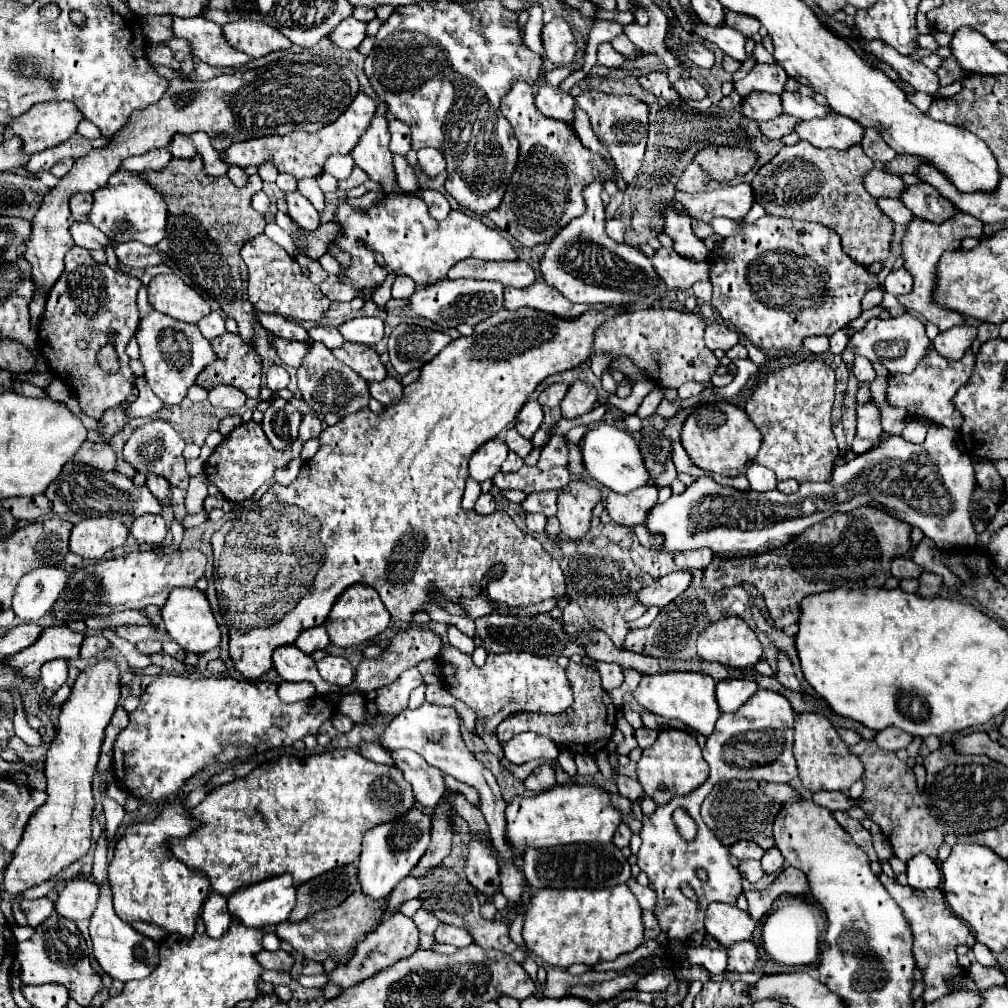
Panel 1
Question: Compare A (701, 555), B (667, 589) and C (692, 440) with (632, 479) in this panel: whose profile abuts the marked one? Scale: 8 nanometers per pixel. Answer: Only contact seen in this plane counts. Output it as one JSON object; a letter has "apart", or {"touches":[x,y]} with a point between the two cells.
{"A":"apart","B":"apart","C":"apart"}

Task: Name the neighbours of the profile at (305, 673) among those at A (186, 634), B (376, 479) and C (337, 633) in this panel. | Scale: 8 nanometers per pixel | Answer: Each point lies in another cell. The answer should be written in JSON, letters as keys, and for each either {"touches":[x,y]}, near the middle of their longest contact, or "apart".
{"A":"apart","B":{"touches":[277,648]},"C":"apart"}

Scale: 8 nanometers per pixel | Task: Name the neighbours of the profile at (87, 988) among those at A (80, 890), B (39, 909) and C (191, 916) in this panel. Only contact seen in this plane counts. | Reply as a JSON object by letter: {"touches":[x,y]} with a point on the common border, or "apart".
{"A":{"touches":[64,916]},"B":{"touches":[44,919]},"C":"apart"}

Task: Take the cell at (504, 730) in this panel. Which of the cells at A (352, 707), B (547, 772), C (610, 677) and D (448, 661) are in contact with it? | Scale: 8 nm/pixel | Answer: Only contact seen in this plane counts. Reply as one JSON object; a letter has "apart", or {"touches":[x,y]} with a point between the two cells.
{"A":"apart","B":"apart","C":{"touches":[600,680]},"D":{"touches":[572,692]}}

